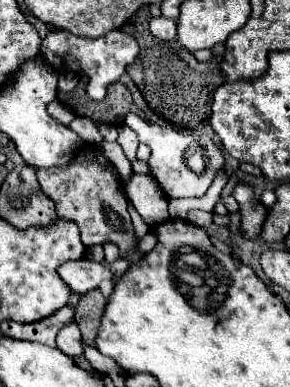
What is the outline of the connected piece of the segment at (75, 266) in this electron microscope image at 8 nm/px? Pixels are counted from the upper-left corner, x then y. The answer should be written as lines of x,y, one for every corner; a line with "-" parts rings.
90,259
64,263
58,273
62,273
62,279
70,285
70,289
74,293
80,293
80,295
98,289
98,285
104,279
112,279
114,277
114,273
104,263
90,261

